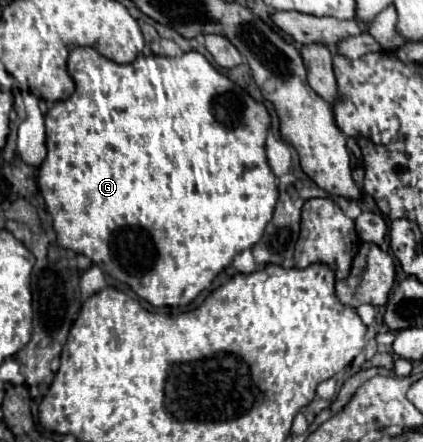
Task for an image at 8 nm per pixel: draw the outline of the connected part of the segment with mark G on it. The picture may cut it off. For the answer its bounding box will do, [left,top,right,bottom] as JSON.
[38,48,278,306]

